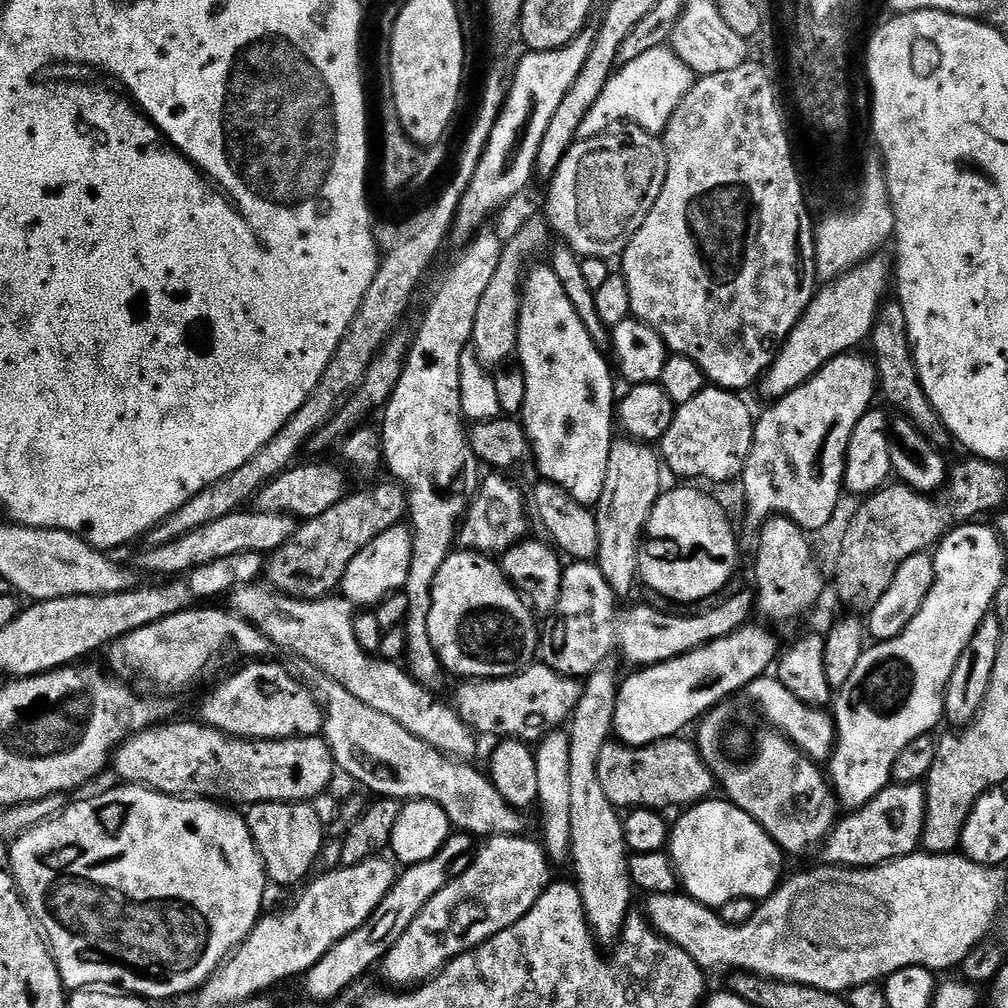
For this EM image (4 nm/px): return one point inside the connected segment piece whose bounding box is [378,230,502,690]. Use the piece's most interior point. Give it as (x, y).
(423, 439)

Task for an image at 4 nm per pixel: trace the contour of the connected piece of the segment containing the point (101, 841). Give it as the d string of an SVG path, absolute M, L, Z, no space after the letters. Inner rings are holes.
M119 786L100 798L90 801L77 799L69 803L59 816L45 820L37 828L31 828L16 837L10 849L10 871L16 887L27 904L36 923L40 925L52 949L52 957L60 971L65 989L79 990L89 986L115 986L125 993L143 996L149 1002L168 1000L171 996L195 993L204 987L217 968L247 940L262 915L264 904L264 863L256 849L254 838L248 829L248 821L231 807L207 798L181 798L153 792L151 788Z

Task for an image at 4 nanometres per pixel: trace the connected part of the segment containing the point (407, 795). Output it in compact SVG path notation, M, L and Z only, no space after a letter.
M309 671L306 683L312 690L312 695L324 709L324 741L330 746L332 759L335 760L337 769L348 776L353 776L358 783L370 791L376 792L377 797L407 802L410 800L429 800L442 810L446 810L448 821L452 823L453 829L467 832L473 838L491 838L494 836L519 836L525 831L524 816L521 809L510 806L502 794L492 784L491 779L483 771L471 768L471 763L460 758L453 758L447 752L440 752L434 746L430 746L422 738L414 738L406 726L398 726L394 718L380 713L378 710L366 706L366 702L358 702L346 686L334 682L324 672Z

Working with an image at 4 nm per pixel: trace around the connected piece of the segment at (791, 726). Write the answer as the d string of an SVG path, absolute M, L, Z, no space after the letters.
M765 674L750 682L746 689L754 703L760 707L760 712L765 716L767 723L781 736L786 737L802 755L809 756L817 764L824 766L832 759L832 751L836 749L836 721L831 715L827 716L824 708L812 708L806 702L794 698L786 686L777 680L775 675Z

